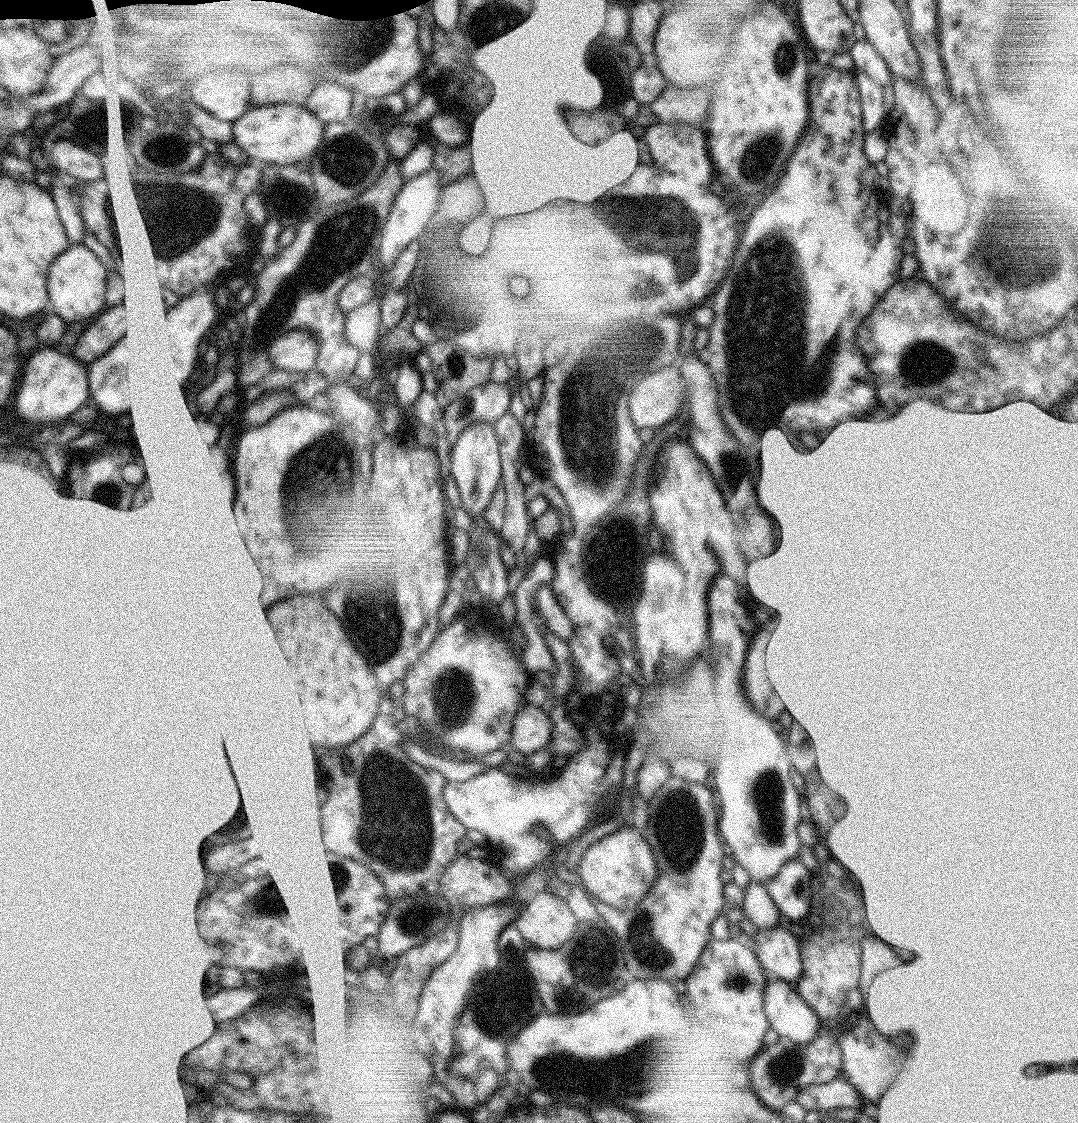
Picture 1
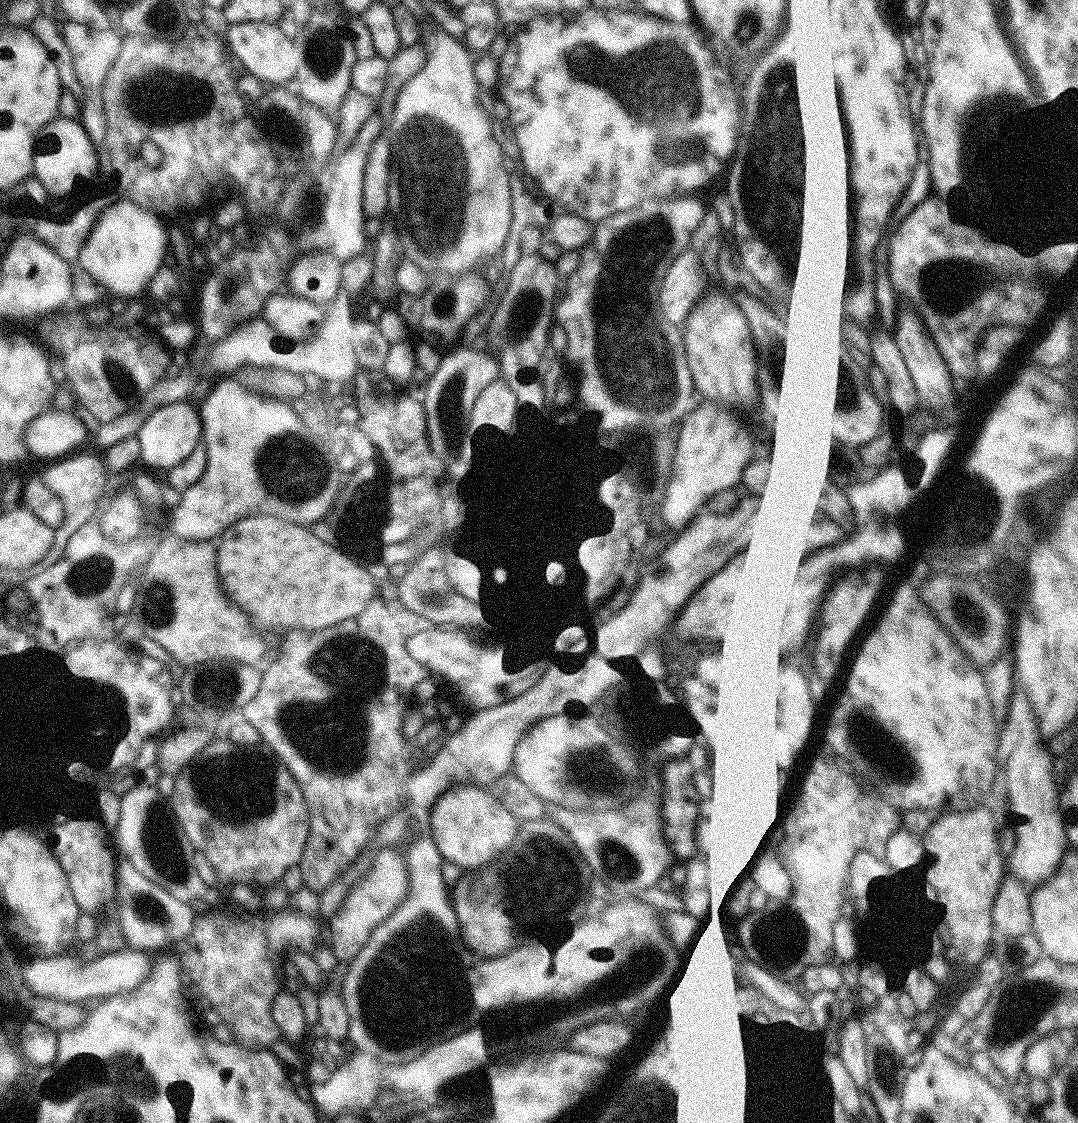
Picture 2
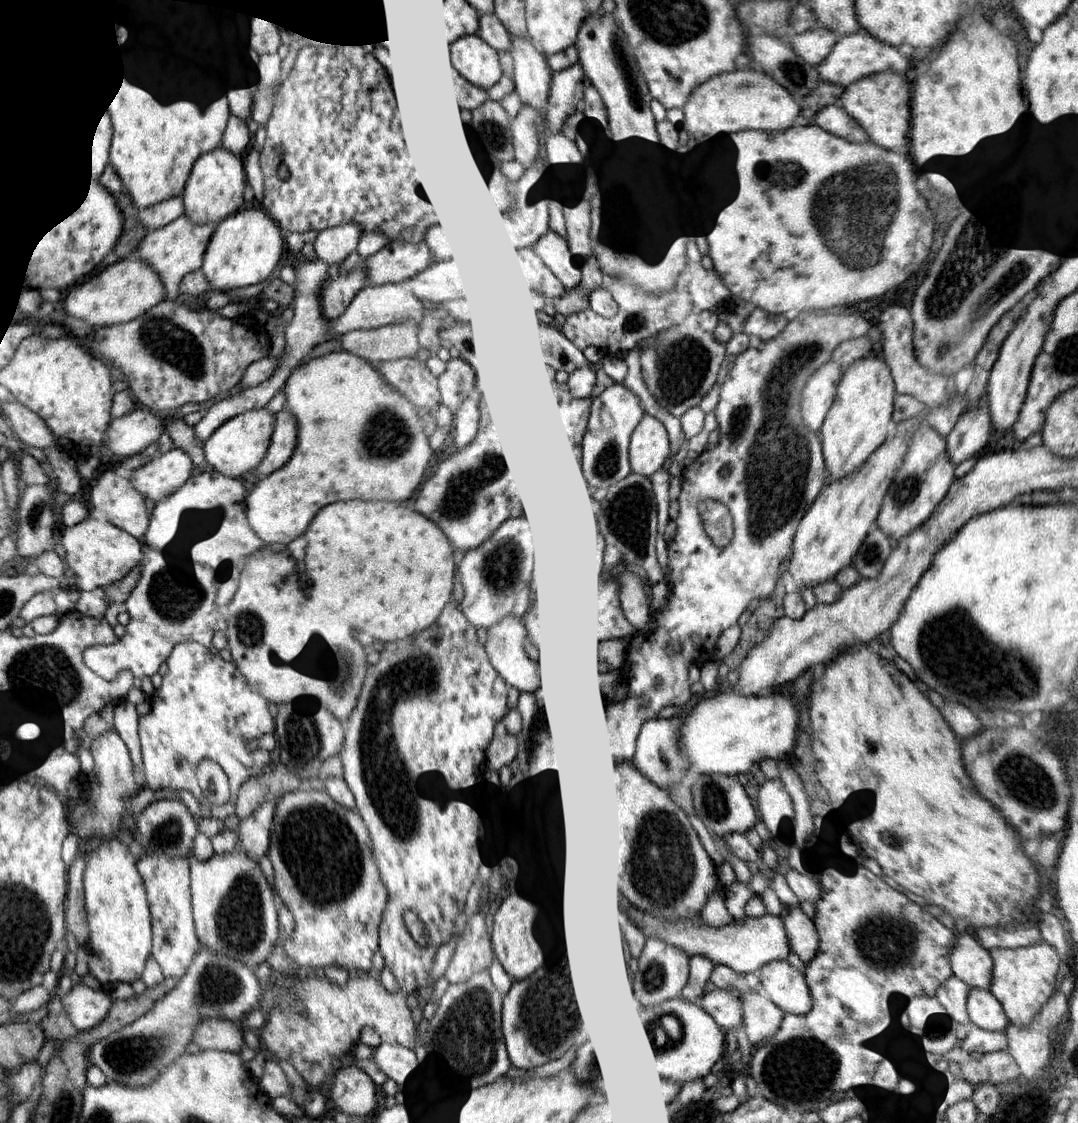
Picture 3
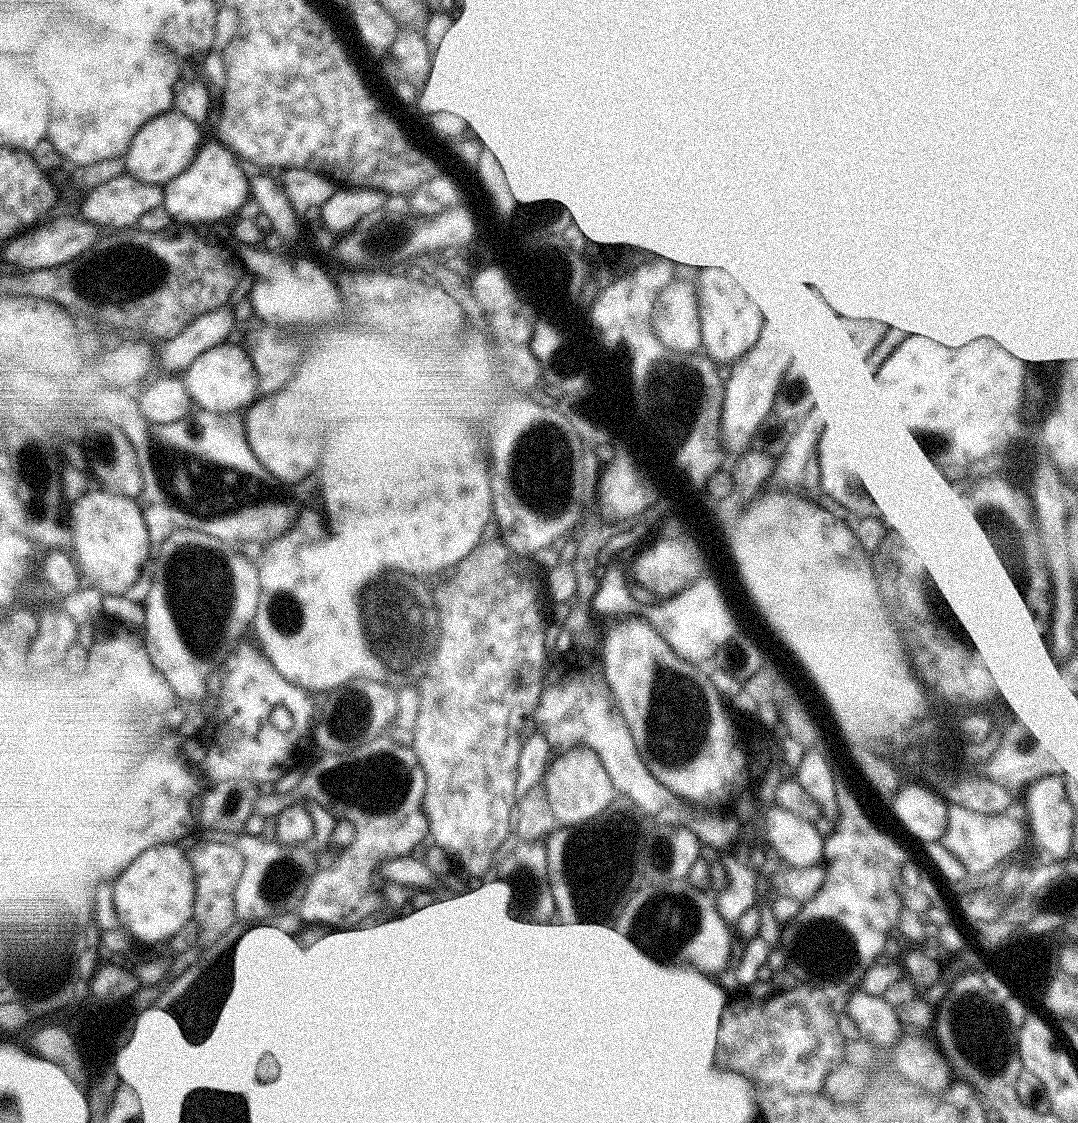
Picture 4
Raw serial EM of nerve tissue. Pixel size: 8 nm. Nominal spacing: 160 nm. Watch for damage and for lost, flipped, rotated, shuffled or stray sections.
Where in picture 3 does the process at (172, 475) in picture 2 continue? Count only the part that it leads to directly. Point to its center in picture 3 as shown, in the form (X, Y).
(284, 445)

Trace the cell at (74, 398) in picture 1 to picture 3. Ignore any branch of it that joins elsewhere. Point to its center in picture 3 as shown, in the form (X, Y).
(122, 293)

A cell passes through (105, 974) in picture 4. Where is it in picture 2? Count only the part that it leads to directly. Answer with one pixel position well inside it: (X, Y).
(67, 980)

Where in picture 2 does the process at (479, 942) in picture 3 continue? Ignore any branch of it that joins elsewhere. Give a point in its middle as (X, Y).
(388, 882)

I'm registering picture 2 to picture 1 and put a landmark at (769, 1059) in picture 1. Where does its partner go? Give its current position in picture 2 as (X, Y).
(768, 929)

